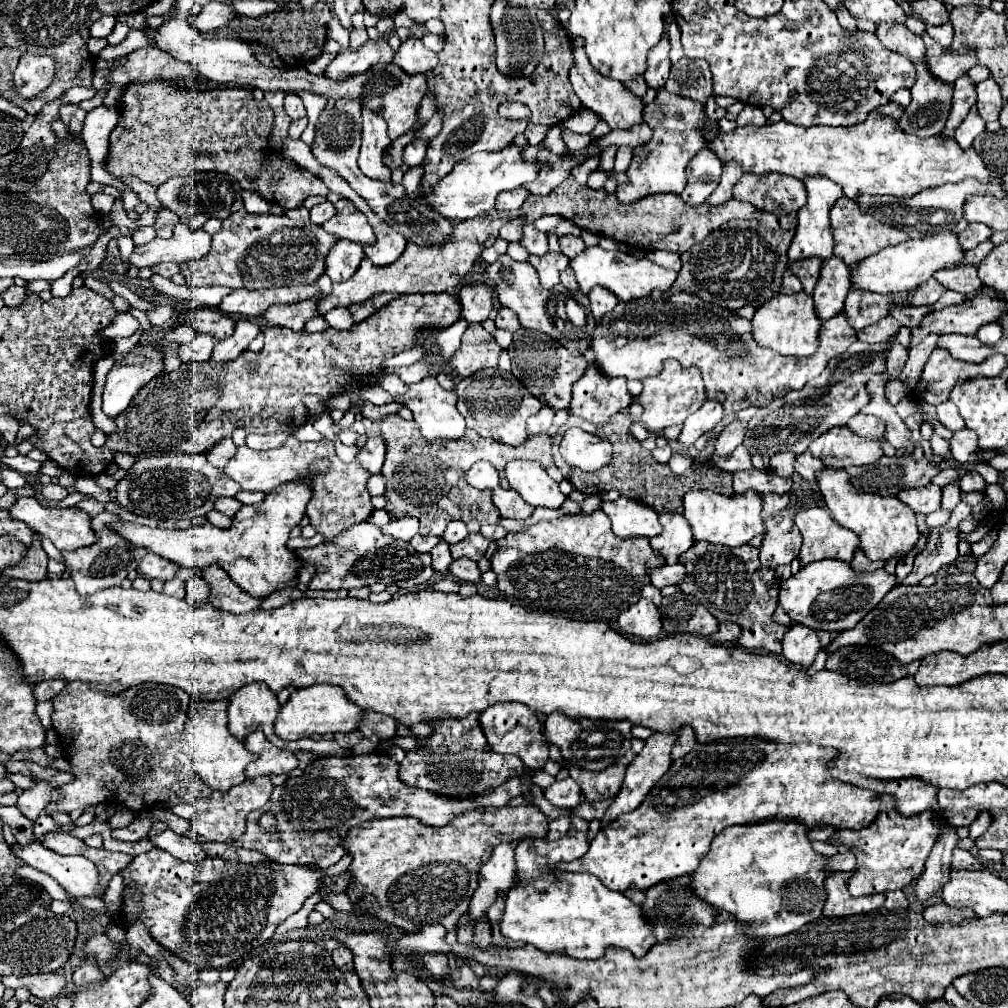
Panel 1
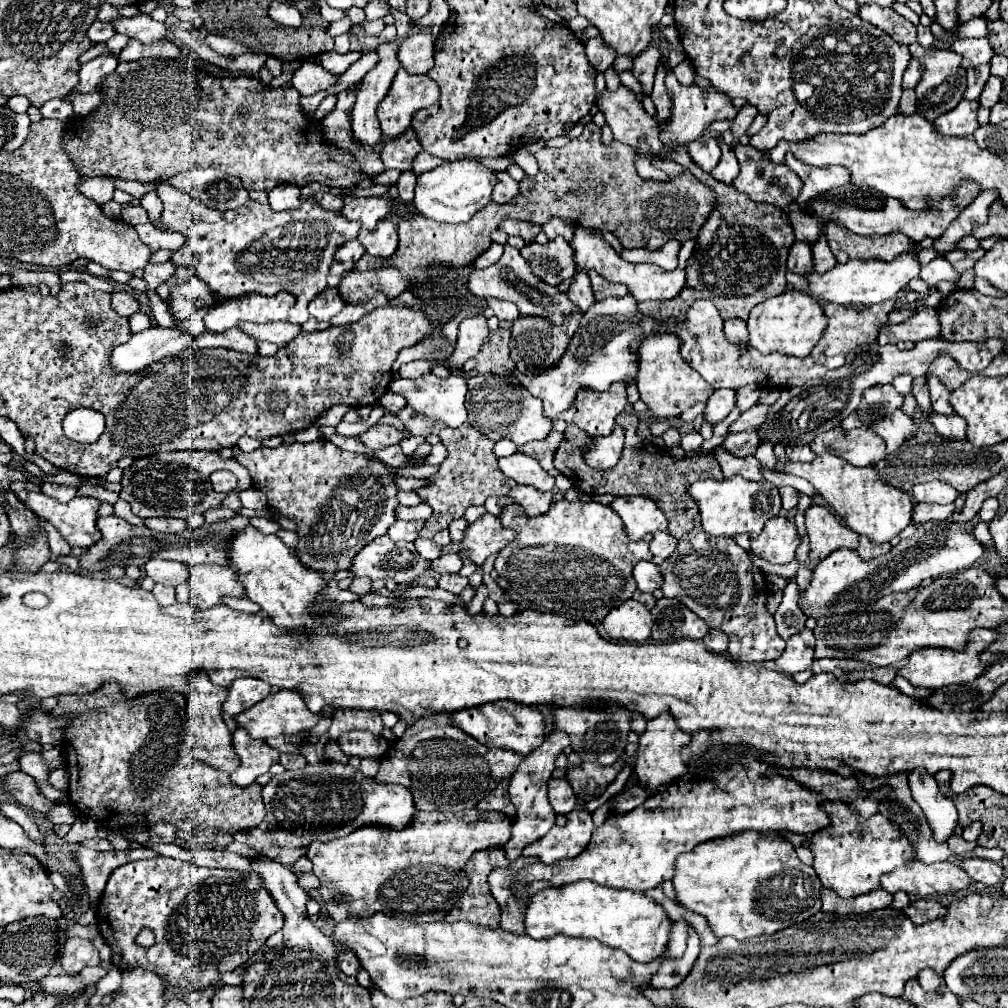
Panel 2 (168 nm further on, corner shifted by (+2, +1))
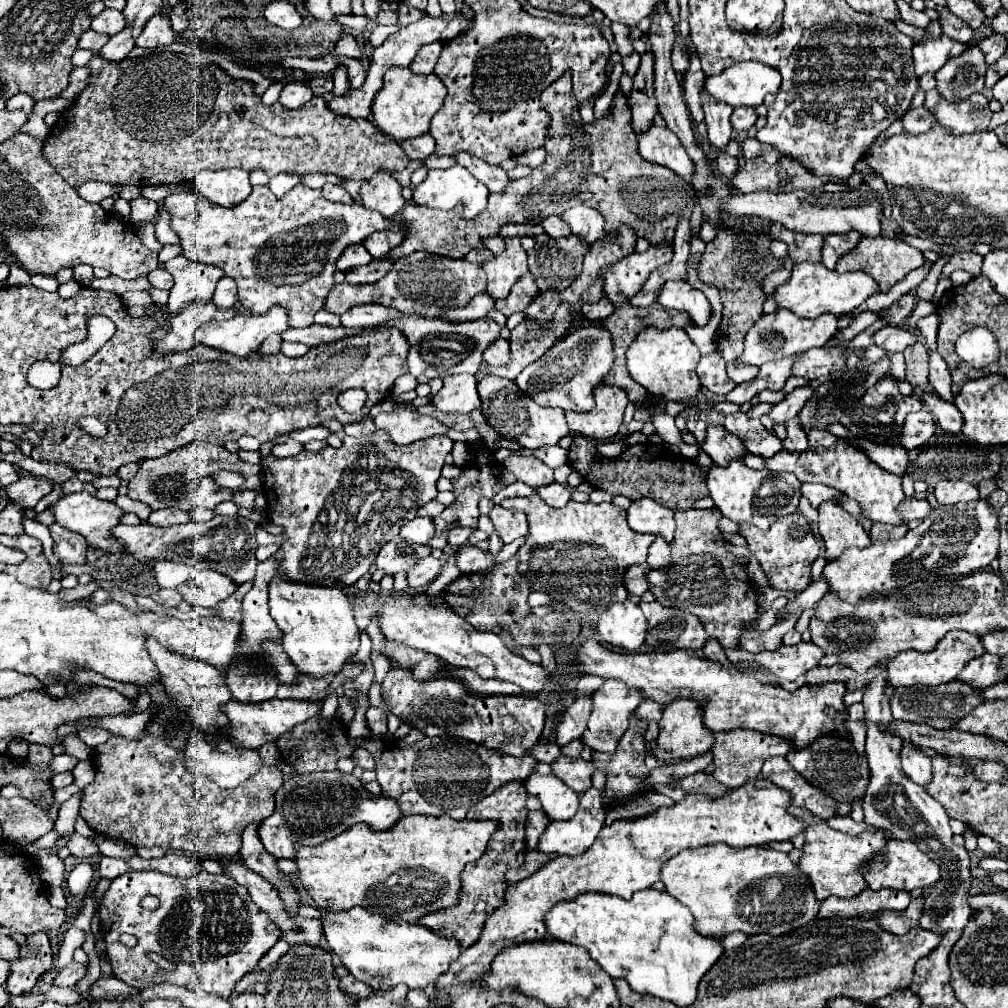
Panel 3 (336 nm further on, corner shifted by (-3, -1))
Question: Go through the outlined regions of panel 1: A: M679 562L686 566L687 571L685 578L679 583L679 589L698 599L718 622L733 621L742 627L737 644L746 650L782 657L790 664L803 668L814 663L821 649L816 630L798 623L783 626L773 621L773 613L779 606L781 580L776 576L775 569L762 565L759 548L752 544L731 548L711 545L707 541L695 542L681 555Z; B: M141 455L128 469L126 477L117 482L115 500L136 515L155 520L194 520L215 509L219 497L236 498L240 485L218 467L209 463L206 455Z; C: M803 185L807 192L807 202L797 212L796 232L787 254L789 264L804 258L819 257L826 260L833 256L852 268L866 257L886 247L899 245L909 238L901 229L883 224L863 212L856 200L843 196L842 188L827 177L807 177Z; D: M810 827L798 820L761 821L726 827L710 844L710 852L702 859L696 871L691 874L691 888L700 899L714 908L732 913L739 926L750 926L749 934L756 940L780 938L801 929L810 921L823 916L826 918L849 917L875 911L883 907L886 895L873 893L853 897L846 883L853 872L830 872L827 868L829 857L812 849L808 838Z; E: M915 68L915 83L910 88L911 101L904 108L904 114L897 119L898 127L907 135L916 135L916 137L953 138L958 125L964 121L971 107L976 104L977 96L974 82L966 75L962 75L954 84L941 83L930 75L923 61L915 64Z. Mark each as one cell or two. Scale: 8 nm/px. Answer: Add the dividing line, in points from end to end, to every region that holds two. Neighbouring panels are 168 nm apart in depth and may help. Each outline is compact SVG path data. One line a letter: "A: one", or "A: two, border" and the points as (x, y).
A: two, border (789, 626), (781, 638), (780, 653), (782, 656)
B: one
C: two, border (842, 196), (831, 206), (828, 213), (833, 241), (833, 255)
D: two, border (830, 872), (824, 881), (826, 897), (821, 908), (822, 915)
E: two, border (953, 84), (949, 112), (939, 135)

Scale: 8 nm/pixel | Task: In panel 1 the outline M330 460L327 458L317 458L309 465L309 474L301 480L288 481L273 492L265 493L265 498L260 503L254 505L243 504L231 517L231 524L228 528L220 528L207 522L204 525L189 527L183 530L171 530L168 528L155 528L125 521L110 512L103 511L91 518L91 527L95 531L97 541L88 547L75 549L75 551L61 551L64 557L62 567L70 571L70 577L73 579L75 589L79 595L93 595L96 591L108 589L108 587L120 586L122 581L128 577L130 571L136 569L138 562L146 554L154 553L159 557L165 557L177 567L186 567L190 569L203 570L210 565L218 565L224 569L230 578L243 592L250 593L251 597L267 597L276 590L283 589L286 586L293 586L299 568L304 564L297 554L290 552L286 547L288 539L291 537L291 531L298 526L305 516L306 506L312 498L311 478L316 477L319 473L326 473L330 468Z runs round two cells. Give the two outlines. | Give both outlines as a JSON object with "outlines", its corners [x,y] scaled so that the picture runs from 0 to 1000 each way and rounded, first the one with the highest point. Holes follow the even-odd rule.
{"outlines":[[[[314,454],[307,461],[307,470],[299,476],[286,477],[271,488],[263,489],[263,494],[258,499],[252,501],[241,500],[234,508],[232,513],[229,513],[229,520],[226,524],[218,524],[205,518],[202,521],[188,523],[182,526],[170,526],[167,524],[154,524],[132,519],[131,517],[124,517],[116,514],[116,517],[108,518],[107,522],[113,526],[113,529],[125,535],[132,542],[142,543],[148,549],[153,549],[158,553],[164,553],[165,556],[170,557],[176,563],[185,563],[188,564],[201,565],[208,561],[216,561],[217,563],[222,564],[228,573],[241,587],[248,588],[249,592],[265,592],[274,585],[281,584],[284,581],[291,581],[297,563],[302,560],[295,550],[288,548],[284,543],[286,535],[289,533],[289,527],[296,522],[303,512],[304,502],[310,494],[309,488],[309,474],[313,473],[316,469],[323,469],[327,464],[327,456],[324,454]]],[[[102,507],[90,514],[90,523],[94,527],[96,537],[87,543],[74,545],[74,547],[61,547],[63,553],[62,563],[69,566],[74,584],[78,590],[92,590],[95,586],[107,584],[107,582],[119,581],[121,576],[127,572],[129,566],[135,564],[137,558],[147,550],[146,545],[132,542],[132,540],[113,529],[107,520],[116,517],[116,512]]]]}

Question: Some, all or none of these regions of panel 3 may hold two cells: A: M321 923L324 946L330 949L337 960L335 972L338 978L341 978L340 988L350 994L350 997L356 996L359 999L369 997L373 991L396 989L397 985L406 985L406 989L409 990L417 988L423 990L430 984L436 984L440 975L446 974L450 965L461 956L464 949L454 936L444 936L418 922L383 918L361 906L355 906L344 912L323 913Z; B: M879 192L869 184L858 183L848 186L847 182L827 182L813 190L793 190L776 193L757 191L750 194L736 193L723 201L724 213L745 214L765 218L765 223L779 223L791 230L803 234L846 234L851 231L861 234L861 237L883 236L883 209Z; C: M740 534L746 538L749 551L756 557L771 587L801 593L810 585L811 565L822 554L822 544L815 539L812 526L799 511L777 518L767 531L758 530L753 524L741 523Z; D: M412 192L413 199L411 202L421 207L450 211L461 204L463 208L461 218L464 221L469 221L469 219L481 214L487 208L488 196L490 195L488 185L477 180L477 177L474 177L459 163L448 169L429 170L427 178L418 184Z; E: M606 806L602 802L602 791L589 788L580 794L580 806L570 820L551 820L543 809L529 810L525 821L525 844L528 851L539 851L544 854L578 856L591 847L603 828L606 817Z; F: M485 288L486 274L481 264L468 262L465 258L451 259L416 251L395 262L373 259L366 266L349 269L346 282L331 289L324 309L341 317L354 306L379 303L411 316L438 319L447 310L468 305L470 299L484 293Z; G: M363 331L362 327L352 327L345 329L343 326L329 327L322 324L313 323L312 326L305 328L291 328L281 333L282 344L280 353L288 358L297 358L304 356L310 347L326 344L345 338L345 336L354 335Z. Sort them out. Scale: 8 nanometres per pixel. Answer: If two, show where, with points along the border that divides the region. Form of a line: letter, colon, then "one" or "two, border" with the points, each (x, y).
A: two, border (337, 962), (342, 963), (358, 980), (363, 981), (373, 990)
B: one
C: one
D: one
E: two, border (552, 821), (538, 838), (538, 850)
F: two, border (393, 262), (392, 267), (386, 274), (372, 283), (351, 284), (346, 280)
G: two, border (282, 340), (302, 342), (309, 347)

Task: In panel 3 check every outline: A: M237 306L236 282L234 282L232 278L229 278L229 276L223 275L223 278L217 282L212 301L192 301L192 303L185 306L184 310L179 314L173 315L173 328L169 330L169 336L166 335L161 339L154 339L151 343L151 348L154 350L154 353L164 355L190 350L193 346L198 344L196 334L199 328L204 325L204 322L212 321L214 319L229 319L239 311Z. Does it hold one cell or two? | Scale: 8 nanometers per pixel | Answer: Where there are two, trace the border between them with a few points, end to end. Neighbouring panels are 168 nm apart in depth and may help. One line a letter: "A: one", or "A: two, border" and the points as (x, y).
A: two, border (212, 301), (219, 309), (236, 307)

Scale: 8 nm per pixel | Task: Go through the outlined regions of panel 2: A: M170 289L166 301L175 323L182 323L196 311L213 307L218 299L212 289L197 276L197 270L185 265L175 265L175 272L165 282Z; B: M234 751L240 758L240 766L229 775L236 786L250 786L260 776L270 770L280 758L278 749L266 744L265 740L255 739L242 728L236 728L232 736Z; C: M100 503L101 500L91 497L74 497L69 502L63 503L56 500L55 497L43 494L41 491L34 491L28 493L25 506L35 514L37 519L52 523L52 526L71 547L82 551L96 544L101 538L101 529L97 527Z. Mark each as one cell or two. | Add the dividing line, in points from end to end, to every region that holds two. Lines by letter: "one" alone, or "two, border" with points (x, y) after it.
A: one
B: one
C: one

